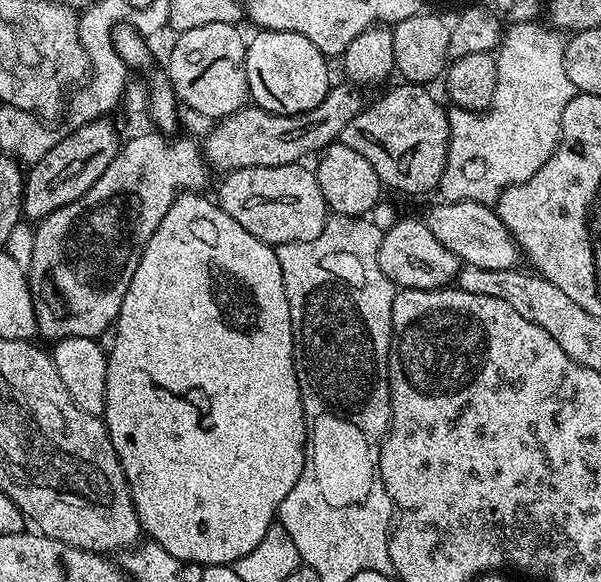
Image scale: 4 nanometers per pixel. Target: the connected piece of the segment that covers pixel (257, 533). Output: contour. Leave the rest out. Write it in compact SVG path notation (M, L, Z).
M201 193L178 194L177 200L171 205L171 209L167 209L167 217L163 217L163 221L159 221L159 229L155 229L155 233L151 233L151 241L147 241L147 249L143 249L139 269L135 269L135 277L131 277L127 297L123 297L123 305L117 314L116 331L117 336L113 339L113 348L109 347L107 351L109 363L107 365L106 407L103 418L105 428L111 437L111 445L115 445L115 453L119 453L119 461L125 470L135 505L135 513L141 522L142 532L152 542L158 543L163 549L167 549L167 553L171 553L171 557L179 557L185 563L219 563L222 565L237 563L239 557L247 557L247 553L251 553L251 549L255 549L255 545L259 545L259 541L263 541L263 533L267 533L269 526L278 518L283 505L283 497L287 497L287 493L291 493L291 489L295 489L295 485L307 465L305 410L301 404L301 390L295 373L297 362L293 360L293 318L287 301L287 289L283 285L283 269L279 269L279 257L276 250L270 244L259 241L259 237L247 233L247 229L243 229L243 225L239 225L239 221L227 217L227 213L223 213L212 198L204 199Z

